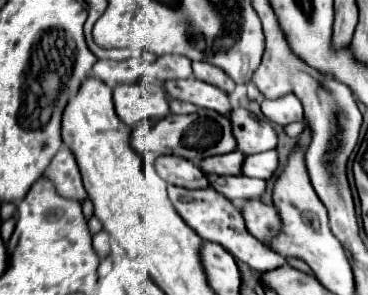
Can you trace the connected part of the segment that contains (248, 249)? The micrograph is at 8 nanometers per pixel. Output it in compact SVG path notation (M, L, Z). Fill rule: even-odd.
M169 185L167 191L169 191L169 199L171 199L173 207L177 209L177 213L201 239L223 245L233 257L245 261L253 271L263 273L263 271L271 271L271 269L277 269L287 263L285 257L281 257L281 255L277 257L277 253L273 253L265 243L251 237L251 233L247 233L247 229L245 229L245 221L243 221L239 209L229 199L225 199L223 195L213 191L211 187L189 191L189 189L179 189L175 185Z

